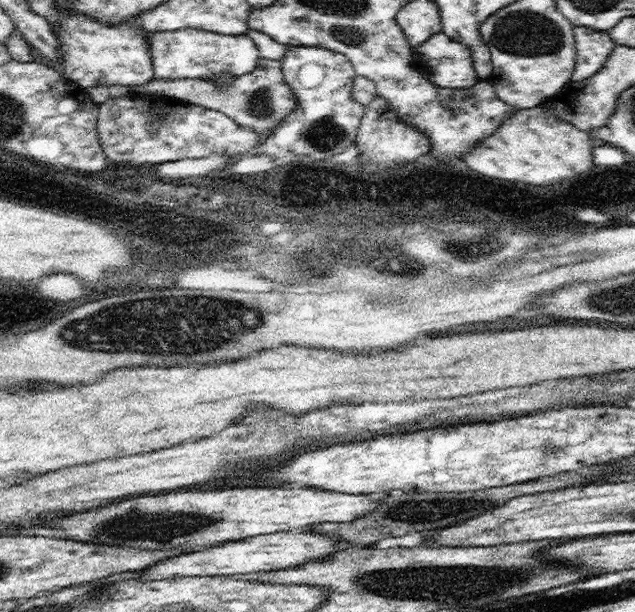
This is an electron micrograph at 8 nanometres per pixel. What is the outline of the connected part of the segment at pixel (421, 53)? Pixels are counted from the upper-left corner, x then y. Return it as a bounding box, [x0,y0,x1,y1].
[411,31,480,89]

